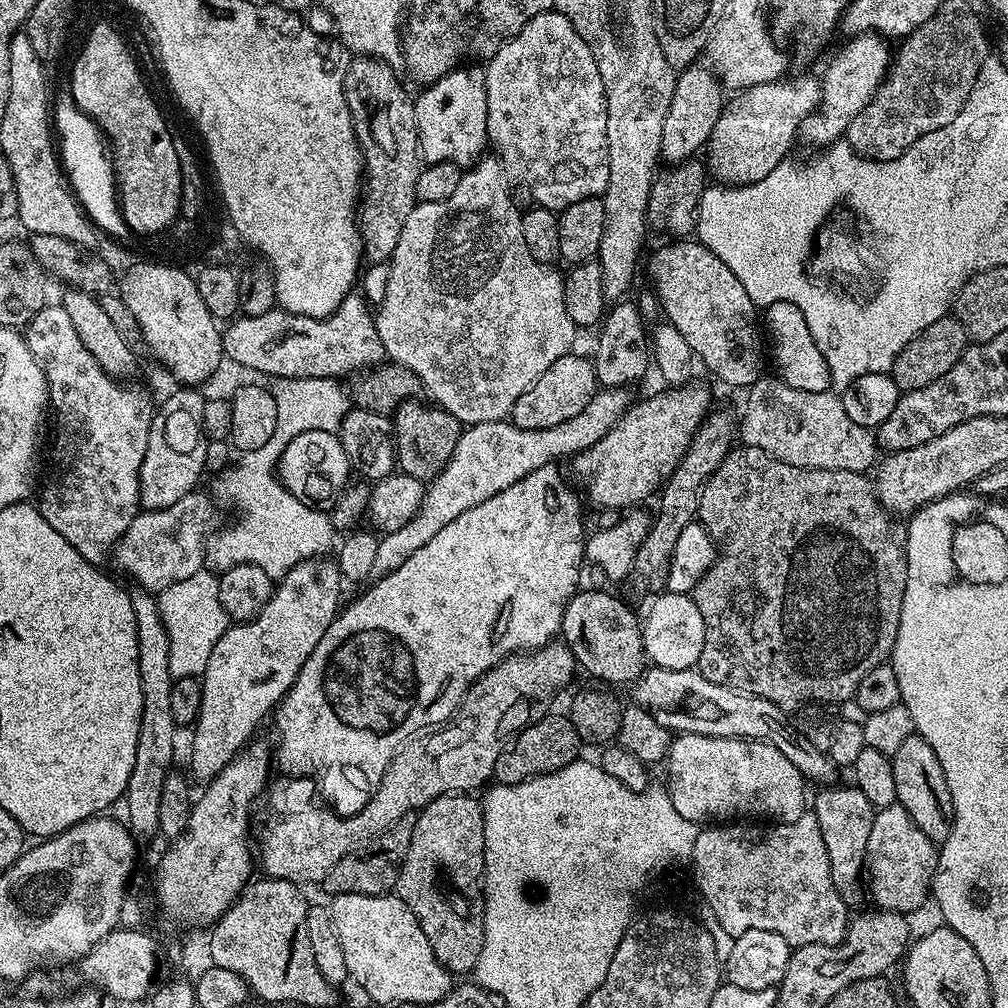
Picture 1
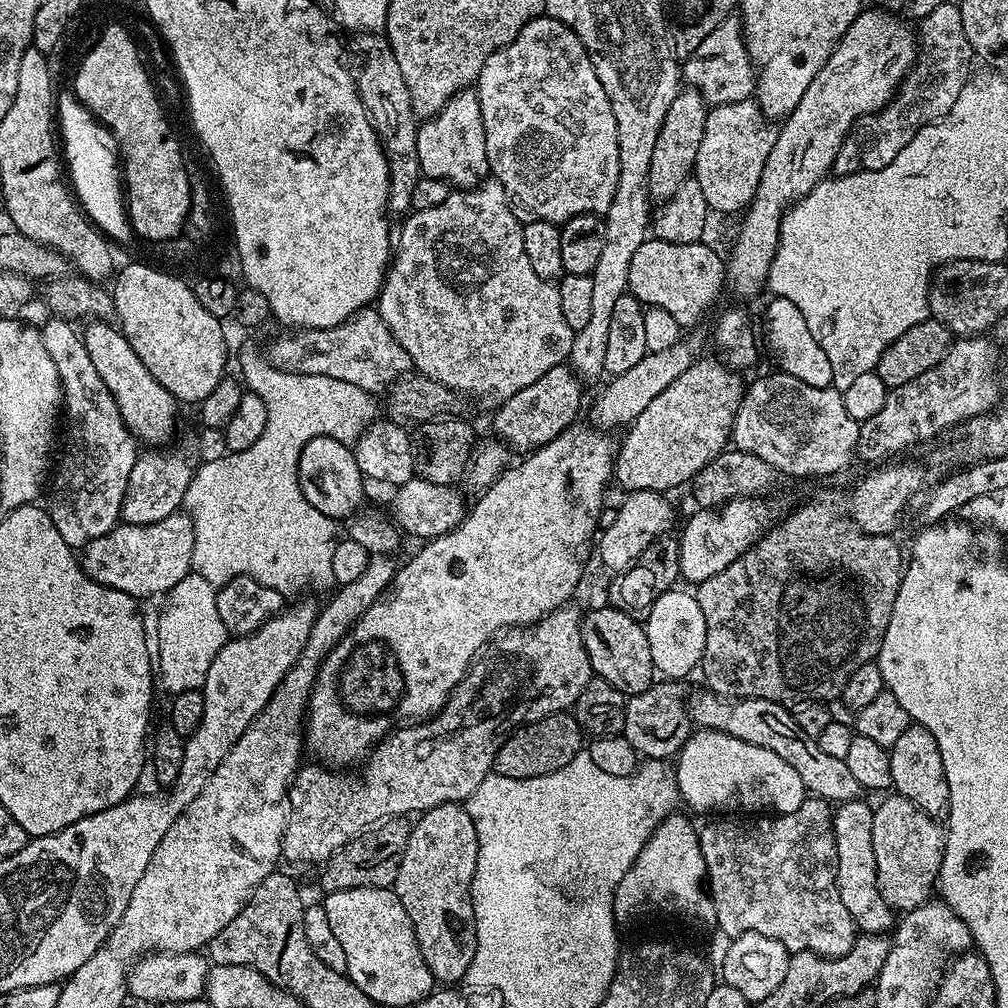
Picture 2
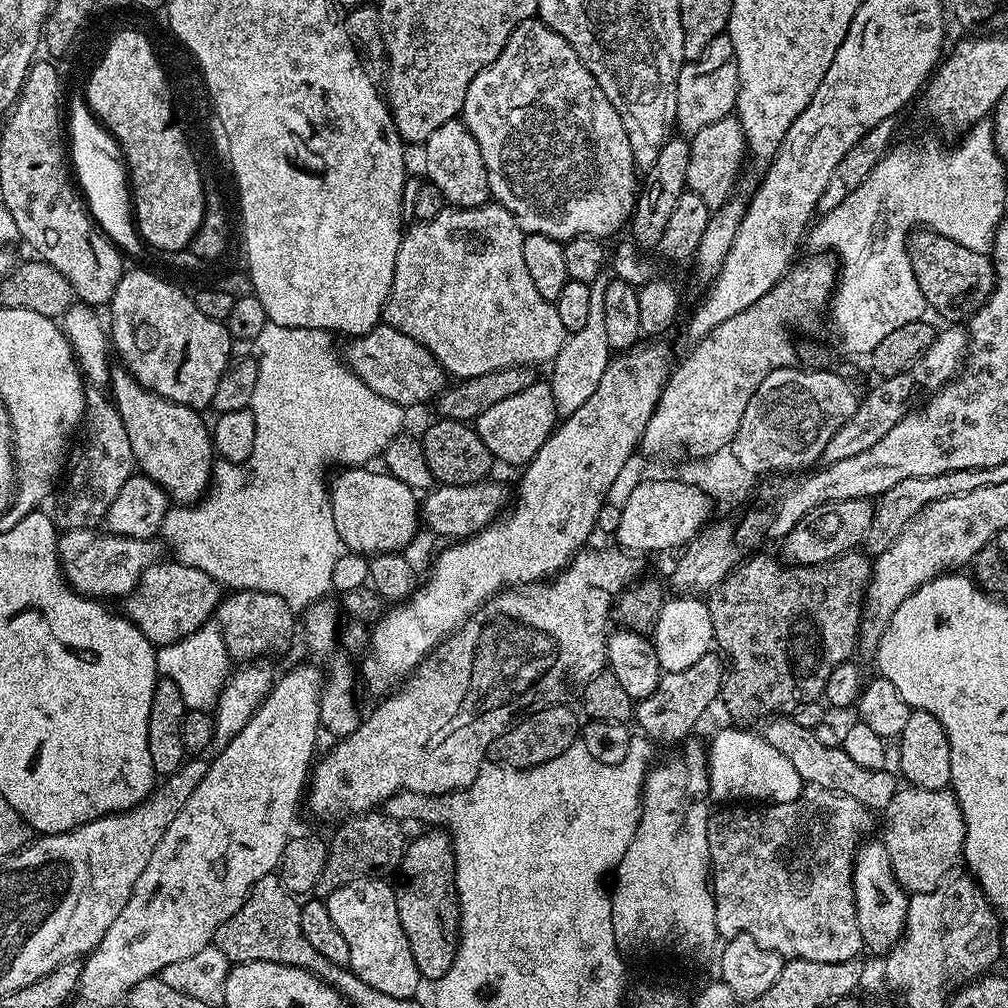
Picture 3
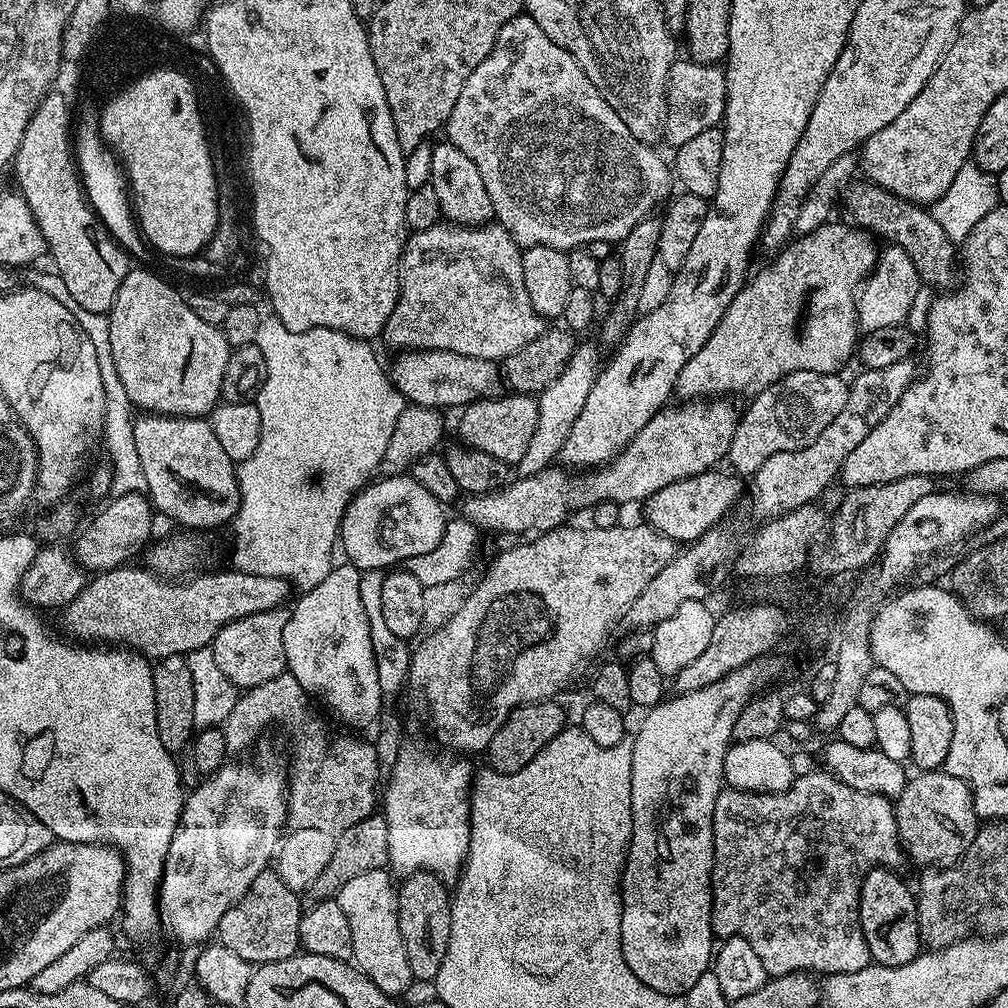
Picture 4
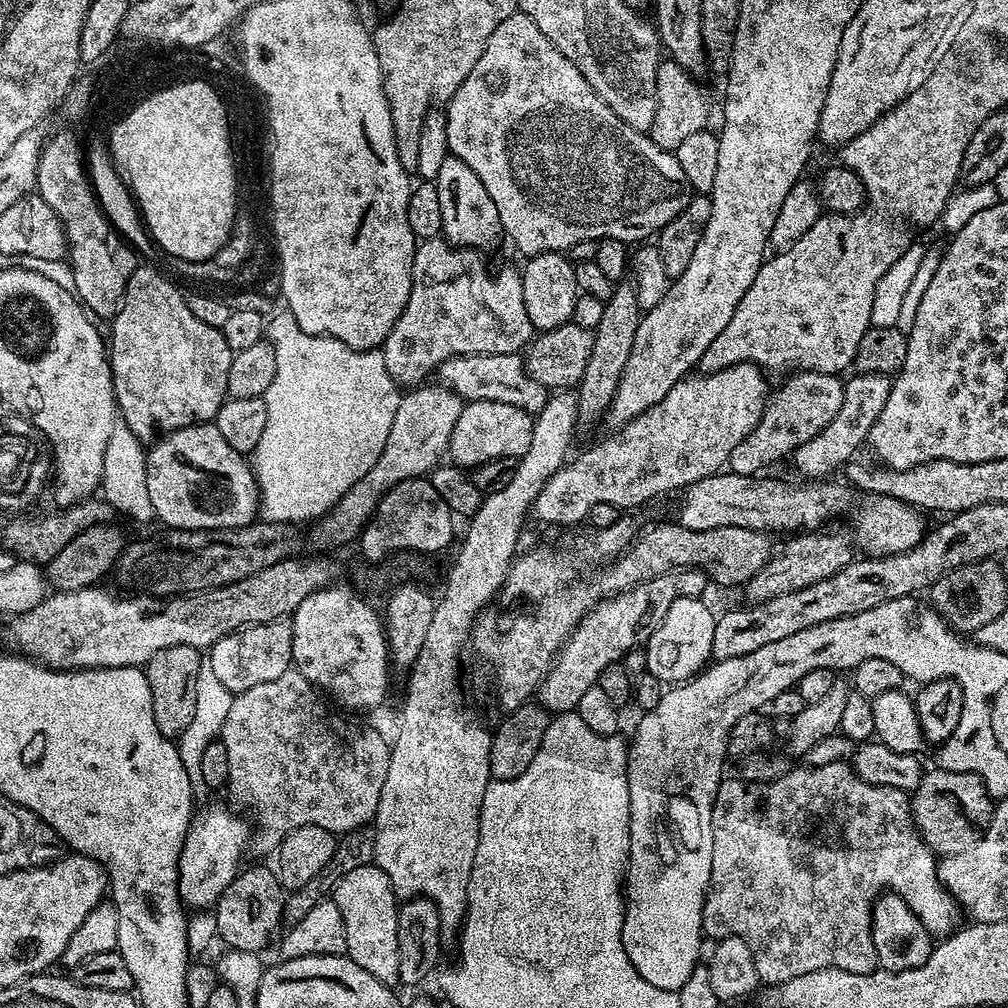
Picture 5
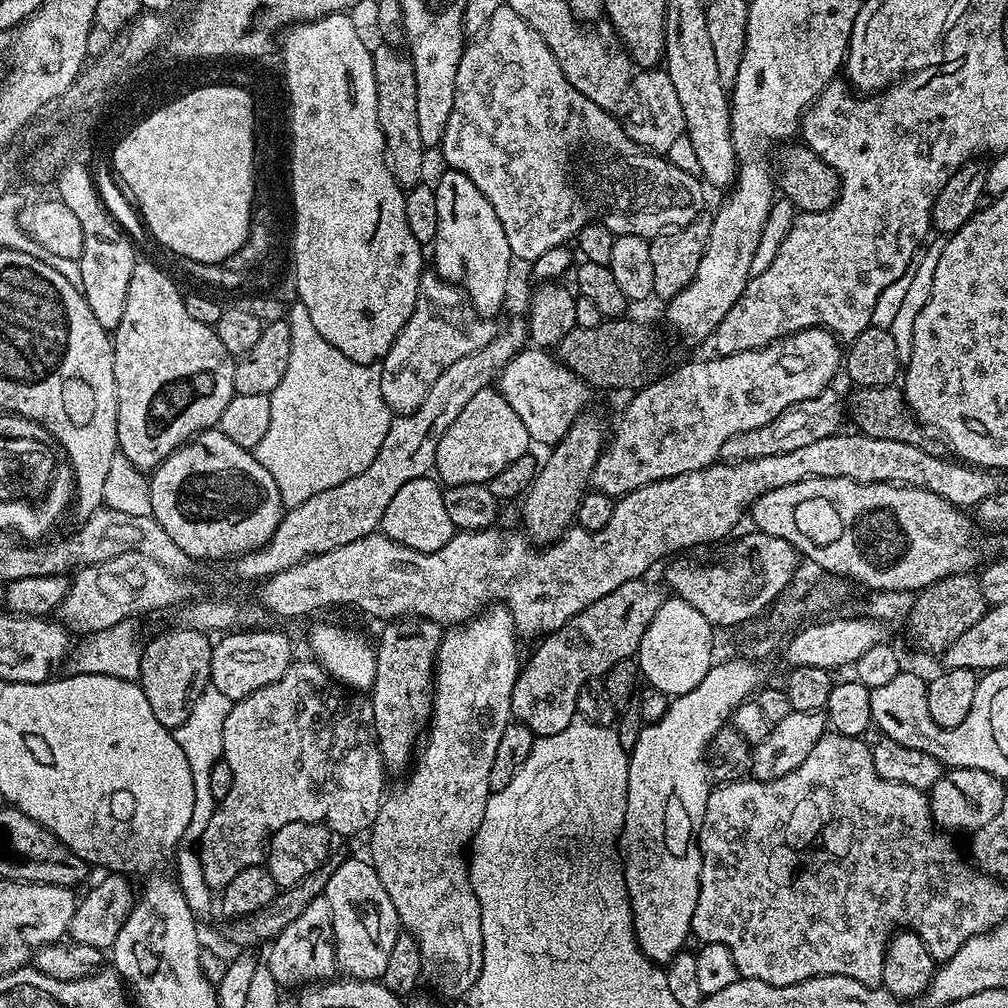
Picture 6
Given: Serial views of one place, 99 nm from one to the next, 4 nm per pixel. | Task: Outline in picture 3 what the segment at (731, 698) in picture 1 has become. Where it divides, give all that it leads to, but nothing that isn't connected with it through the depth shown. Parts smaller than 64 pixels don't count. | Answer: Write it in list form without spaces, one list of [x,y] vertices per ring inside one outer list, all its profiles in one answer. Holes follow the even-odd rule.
[[[791,715],[773,716],[763,721],[762,735],[774,750],[778,750],[798,770],[798,774],[804,779],[805,785],[814,788],[834,790],[843,796],[854,798],[854,802],[862,802],[870,810],[882,810],[894,798],[898,790],[897,777],[885,770],[866,770],[858,766],[858,762],[850,759],[840,746],[822,746],[818,742],[815,731],[811,728],[798,726]]]

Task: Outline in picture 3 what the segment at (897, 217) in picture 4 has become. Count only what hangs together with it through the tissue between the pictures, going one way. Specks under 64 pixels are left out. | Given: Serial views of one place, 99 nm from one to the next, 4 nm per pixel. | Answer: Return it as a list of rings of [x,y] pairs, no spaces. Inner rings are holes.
[[[921,226],[909,232],[908,257],[910,266],[914,270],[914,278],[918,278],[918,290],[922,290],[925,305],[931,311],[933,308],[944,319],[944,322],[967,321],[990,298],[996,285],[996,271],[992,265],[991,255],[970,250],[962,246],[959,239],[942,232],[933,232],[930,228]]]

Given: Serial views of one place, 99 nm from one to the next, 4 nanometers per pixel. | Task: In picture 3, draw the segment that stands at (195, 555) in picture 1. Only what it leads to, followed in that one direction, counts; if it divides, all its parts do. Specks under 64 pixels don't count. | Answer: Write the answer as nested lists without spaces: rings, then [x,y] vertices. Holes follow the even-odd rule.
[[[69,528],[59,533],[56,553],[60,559],[60,570],[68,586],[80,596],[126,598],[136,589],[142,574],[161,559],[159,539],[143,540],[129,536],[115,536],[107,530],[96,528]]]

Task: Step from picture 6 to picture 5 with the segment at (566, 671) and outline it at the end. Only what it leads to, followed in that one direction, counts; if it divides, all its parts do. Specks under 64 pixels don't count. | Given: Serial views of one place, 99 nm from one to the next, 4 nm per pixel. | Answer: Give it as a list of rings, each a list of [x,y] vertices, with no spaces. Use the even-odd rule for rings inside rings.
[[[677,570],[668,572],[664,576],[655,576],[653,580],[635,584],[630,590],[619,592],[616,596],[608,597],[607,600],[601,600],[580,620],[580,625],[572,631],[572,637],[560,648],[559,654],[549,666],[548,673],[544,675],[544,680],[538,689],[540,707],[545,708],[550,714],[575,712],[582,694],[586,690],[597,687],[602,670],[606,670],[606,666],[621,663],[628,652],[649,640],[652,632],[658,630],[662,618],[666,618],[666,610],[670,610],[670,606],[674,606],[674,602],[678,602],[678,598],[703,597],[705,595],[703,593],[704,584],[706,585],[706,577],[703,572],[699,570]]]

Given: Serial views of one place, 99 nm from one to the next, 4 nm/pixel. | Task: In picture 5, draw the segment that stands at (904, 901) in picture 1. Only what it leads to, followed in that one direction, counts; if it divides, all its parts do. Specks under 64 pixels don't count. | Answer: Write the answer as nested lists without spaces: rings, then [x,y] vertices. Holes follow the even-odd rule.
[[[939,766],[933,772],[925,771],[916,791],[911,793],[912,823],[920,839],[940,858],[951,858],[970,850],[992,819],[993,797],[975,772],[955,772]]]

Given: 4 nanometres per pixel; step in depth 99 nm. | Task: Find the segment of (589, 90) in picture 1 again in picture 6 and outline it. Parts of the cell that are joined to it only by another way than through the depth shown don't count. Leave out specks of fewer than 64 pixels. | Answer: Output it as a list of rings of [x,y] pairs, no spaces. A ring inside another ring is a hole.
[[[501,6],[494,10],[494,14],[489,18],[486,27],[483,29],[481,40],[465,43],[464,53],[458,62],[458,74],[454,82],[454,102],[450,110],[450,120],[446,122],[442,149],[444,148],[444,160],[449,169],[454,172],[464,172],[474,186],[486,194],[490,206],[494,208],[494,214],[498,214],[498,222],[502,224],[502,230],[506,232],[506,242],[510,242],[510,250],[517,261],[529,260],[535,262],[540,256],[546,254],[552,247],[557,247],[556,242],[556,216],[560,216],[560,224],[564,224],[564,196],[568,196],[568,204],[572,204],[572,180],[576,184],[588,184],[588,188],[576,188],[584,200],[588,200],[588,208],[592,212],[600,212],[599,221],[604,216],[608,216],[608,223],[604,225],[609,233],[616,236],[634,234],[651,238],[657,236],[659,232],[671,230],[681,224],[688,224],[695,216],[701,215],[705,211],[706,197],[701,181],[695,175],[678,166],[674,166],[663,155],[652,150],[645,150],[639,144],[635,144],[631,135],[611,116],[607,107],[595,104],[586,94],[582,94],[575,83],[572,84],[564,77],[565,65],[556,59],[556,53],[548,47],[543,35],[535,32],[529,26],[528,21],[520,15],[519,11],[512,6]]]

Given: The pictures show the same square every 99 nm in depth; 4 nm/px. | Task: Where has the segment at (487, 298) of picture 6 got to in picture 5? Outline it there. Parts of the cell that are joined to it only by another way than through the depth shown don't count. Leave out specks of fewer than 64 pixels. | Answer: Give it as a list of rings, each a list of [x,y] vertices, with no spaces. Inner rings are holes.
[[[449,154],[446,162],[442,162],[442,170],[438,170],[434,181],[438,190],[438,203],[442,206],[442,236],[449,244],[463,246],[465,249],[484,250],[487,244],[501,239],[502,229],[498,218],[498,206],[494,206],[494,198],[490,198],[486,186],[482,186],[482,178],[466,166],[454,155]]]

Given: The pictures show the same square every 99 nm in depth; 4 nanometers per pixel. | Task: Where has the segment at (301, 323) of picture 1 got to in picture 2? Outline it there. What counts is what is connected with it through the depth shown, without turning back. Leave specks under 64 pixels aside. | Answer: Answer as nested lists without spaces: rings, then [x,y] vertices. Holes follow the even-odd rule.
[[[369,306],[356,312],[346,322],[329,328],[306,328],[291,333],[293,336],[280,336],[273,342],[268,353],[271,364],[283,372],[297,372],[298,374],[319,374],[326,378],[338,378],[338,382],[350,382],[362,390],[373,394],[387,393],[393,382],[401,376],[407,376],[413,371],[412,359],[406,350],[394,338],[394,334],[386,326],[375,307]]]

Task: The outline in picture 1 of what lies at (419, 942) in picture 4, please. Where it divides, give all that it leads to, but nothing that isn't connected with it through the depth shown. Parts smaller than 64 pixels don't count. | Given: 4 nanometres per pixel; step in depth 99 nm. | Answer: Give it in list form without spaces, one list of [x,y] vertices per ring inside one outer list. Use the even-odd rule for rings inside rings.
[[[472,794],[439,796],[431,800],[425,808],[419,809],[418,815],[415,817],[417,820],[414,820],[412,824],[410,850],[406,850],[406,858],[400,867],[400,877],[394,889],[395,895],[400,896],[402,902],[406,902],[406,906],[410,906],[414,918],[418,918],[418,922],[422,926],[422,934],[426,934],[426,939],[430,941],[430,946],[434,950],[434,958],[438,958],[440,965],[447,972],[453,974],[471,973],[478,962],[478,954],[482,954],[482,938],[484,937],[484,805],[477,797],[476,800],[474,797],[475,795]]]

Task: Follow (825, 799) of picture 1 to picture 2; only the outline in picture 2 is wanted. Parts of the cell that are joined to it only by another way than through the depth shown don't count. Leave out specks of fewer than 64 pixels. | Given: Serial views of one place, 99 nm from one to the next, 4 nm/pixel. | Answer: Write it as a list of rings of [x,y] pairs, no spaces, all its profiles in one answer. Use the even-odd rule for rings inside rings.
[[[861,798],[858,800],[843,801],[832,813],[832,825],[834,826],[834,834],[836,835],[836,885],[838,886],[838,894],[842,898],[842,902],[846,905],[846,910],[850,910],[850,918],[856,923],[857,929],[861,933],[869,936],[878,936],[881,934],[888,934],[894,928],[894,909],[887,904],[880,893],[880,886],[878,884],[878,866],[874,862],[874,838],[872,837],[872,814],[874,811],[873,805],[866,802],[867,799]]]

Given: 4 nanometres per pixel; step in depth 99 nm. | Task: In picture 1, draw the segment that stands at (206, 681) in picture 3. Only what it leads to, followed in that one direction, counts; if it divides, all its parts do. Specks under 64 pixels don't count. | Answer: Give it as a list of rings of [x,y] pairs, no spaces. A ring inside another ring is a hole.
[[[202,570],[198,574],[190,574],[190,578],[183,582],[166,586],[158,594],[160,613],[170,638],[170,674],[175,679],[203,677],[214,645],[230,626],[226,610],[222,610],[222,602],[218,598],[219,581],[215,571]]]

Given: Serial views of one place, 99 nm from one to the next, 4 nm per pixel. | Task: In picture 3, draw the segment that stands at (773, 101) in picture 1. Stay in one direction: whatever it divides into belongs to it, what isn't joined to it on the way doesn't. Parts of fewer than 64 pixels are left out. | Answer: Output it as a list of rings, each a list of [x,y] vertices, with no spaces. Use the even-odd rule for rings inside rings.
[[[735,115],[722,118],[710,126],[698,130],[690,138],[690,166],[686,166],[687,191],[698,194],[702,202],[710,209],[721,208],[733,199],[736,179],[740,176],[740,167],[746,161],[744,131]]]

